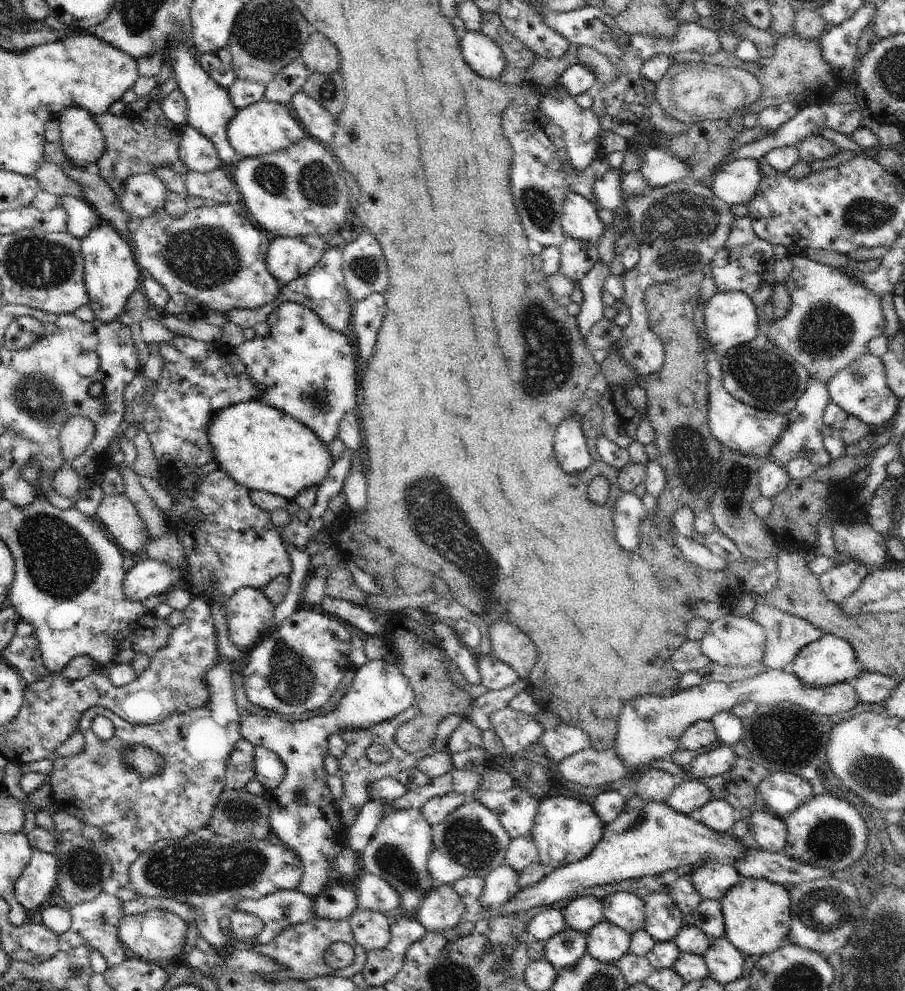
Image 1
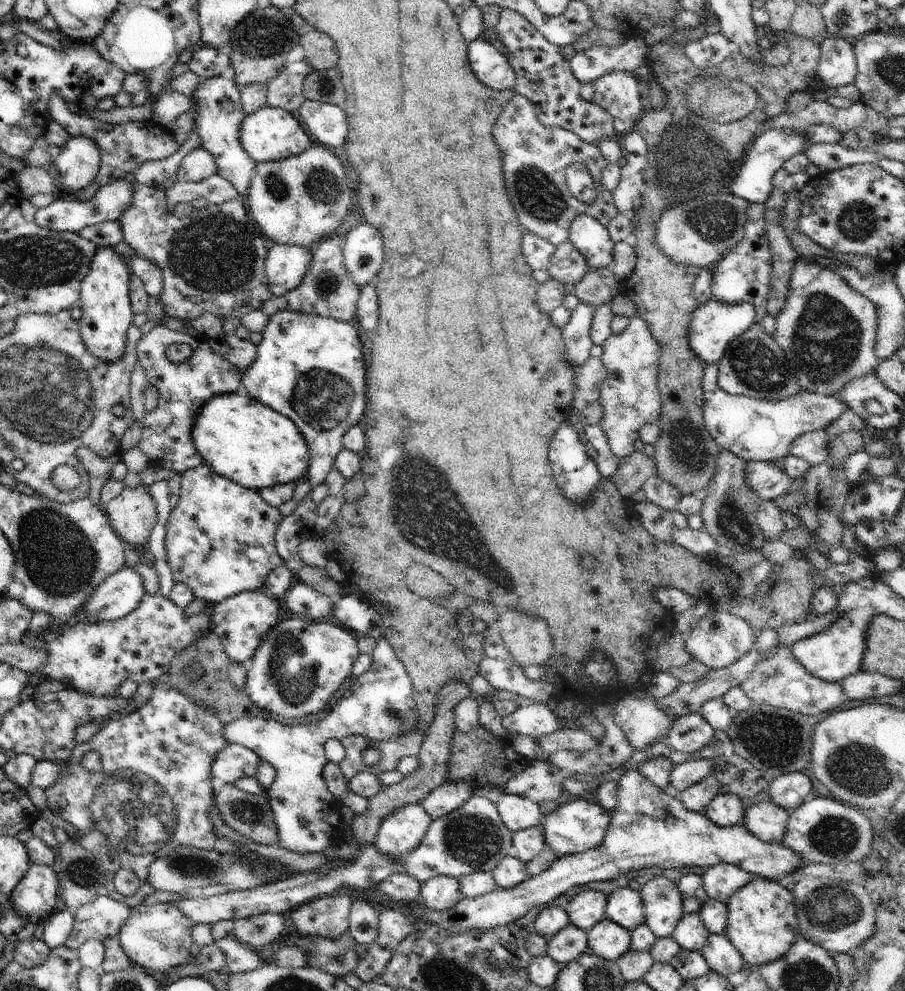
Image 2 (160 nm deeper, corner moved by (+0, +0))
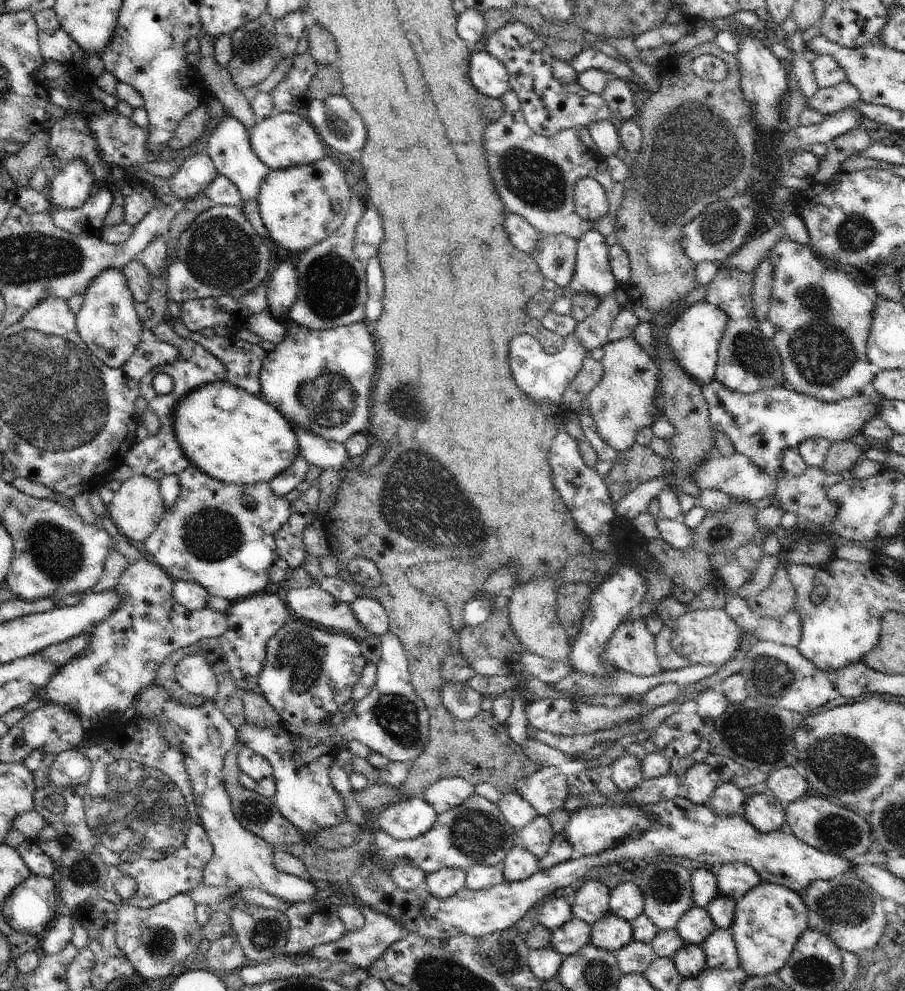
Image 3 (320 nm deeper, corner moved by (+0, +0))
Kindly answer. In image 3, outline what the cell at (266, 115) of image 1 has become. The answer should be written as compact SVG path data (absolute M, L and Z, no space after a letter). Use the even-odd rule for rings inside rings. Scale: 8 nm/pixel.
M278 113L266 117L250 130L249 137L258 158L272 171L309 165L330 155L328 146L308 118L294 113Z

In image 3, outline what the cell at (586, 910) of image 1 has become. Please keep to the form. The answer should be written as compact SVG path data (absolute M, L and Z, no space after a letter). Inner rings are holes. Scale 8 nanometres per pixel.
M599 880L586 881L575 893L573 916L593 925L609 913L611 889Z

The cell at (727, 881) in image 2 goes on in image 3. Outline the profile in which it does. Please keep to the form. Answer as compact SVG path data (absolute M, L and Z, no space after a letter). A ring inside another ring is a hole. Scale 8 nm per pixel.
M740 863L721 865L717 872L719 892L737 901L762 882L753 866Z

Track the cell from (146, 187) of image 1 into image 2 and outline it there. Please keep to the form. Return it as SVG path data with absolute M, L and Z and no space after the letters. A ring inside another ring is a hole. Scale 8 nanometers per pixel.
M123 180L112 181L100 187L92 198L82 202L72 200L70 197L58 195L46 208L38 209L35 214L35 221L41 227L48 227L55 231L68 231L79 233L85 226L95 225L104 221L117 221L120 215L126 210L133 201L133 186Z

